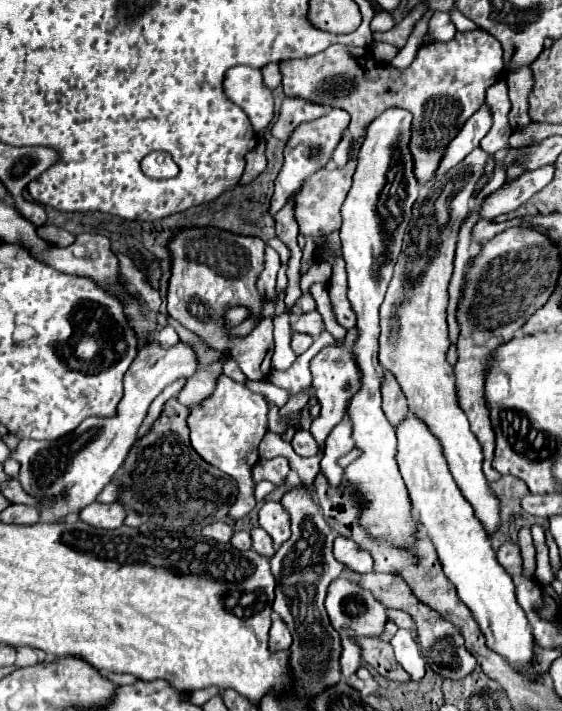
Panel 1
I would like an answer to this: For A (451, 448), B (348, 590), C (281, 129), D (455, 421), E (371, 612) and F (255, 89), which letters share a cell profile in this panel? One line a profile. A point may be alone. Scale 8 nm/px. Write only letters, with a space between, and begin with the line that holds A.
A D
B E
C
F

